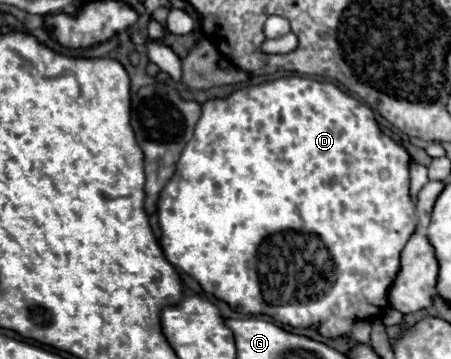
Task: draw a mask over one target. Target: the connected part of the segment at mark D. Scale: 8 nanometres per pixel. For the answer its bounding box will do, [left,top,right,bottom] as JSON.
[158,76,418,336]

